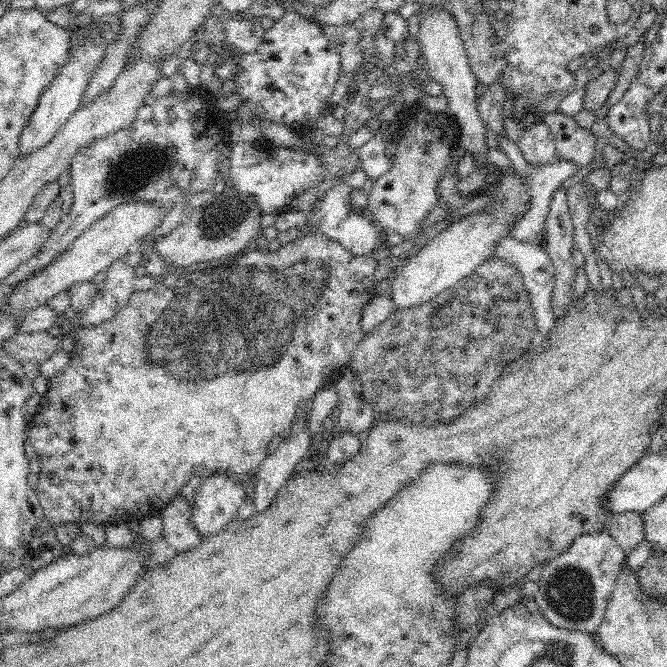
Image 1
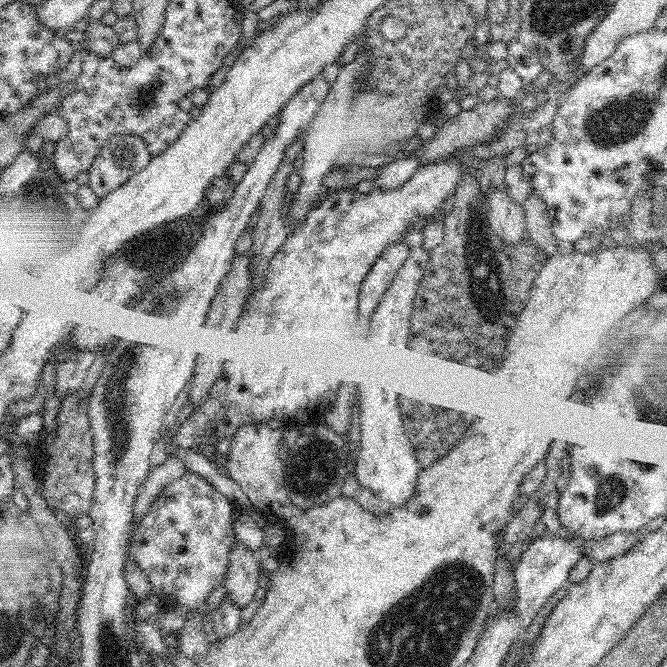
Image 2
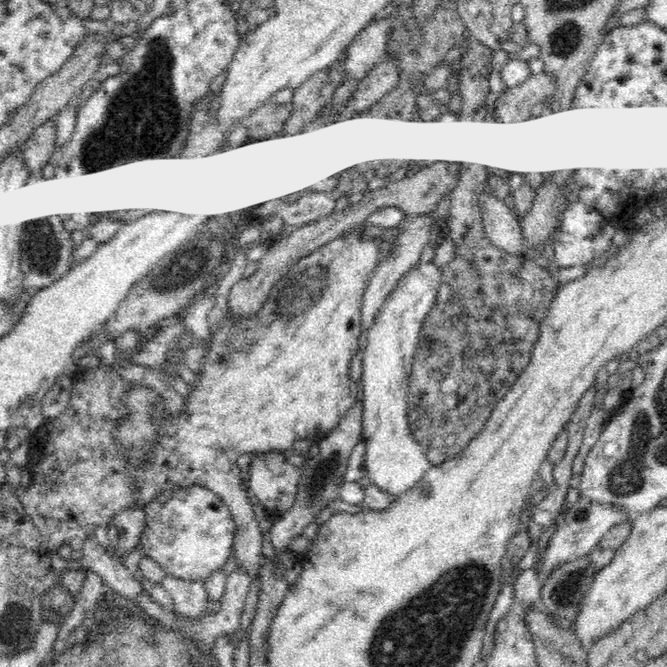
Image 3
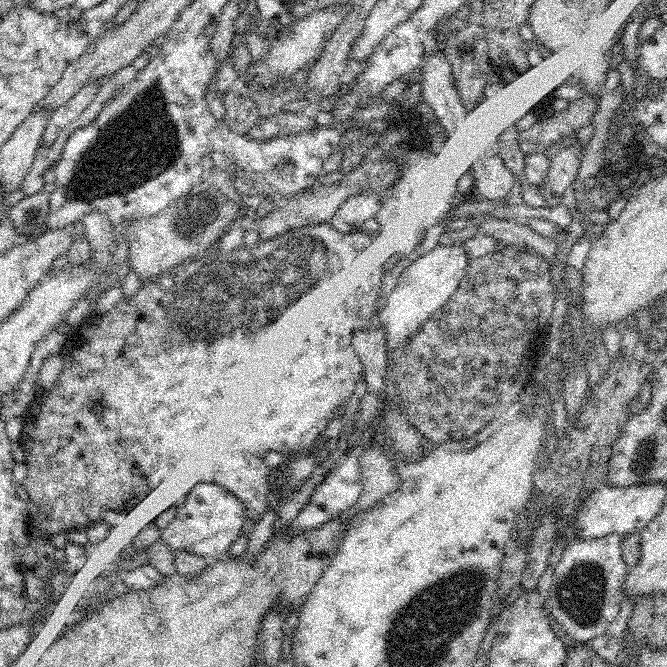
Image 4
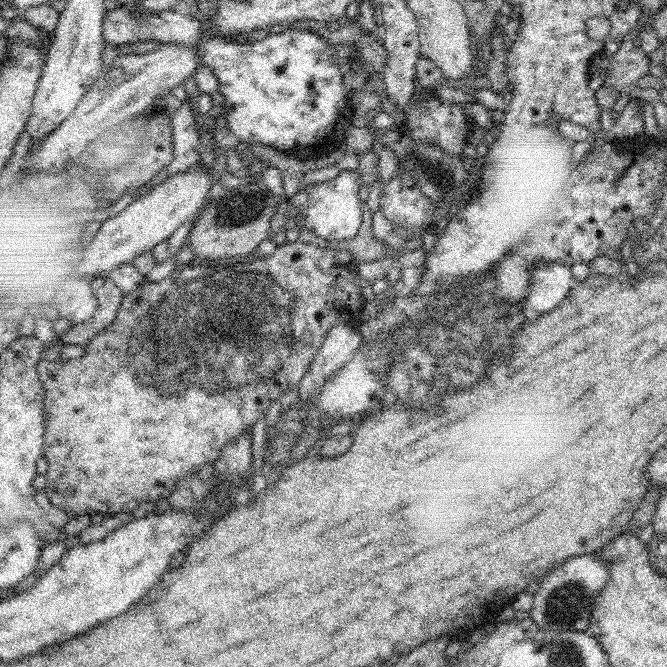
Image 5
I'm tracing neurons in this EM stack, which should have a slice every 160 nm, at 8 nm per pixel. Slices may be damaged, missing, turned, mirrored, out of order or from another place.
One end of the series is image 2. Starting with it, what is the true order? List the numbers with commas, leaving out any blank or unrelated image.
2, 3, 4, 1, 5

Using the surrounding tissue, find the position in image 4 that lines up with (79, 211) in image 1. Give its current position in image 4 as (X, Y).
(68, 201)

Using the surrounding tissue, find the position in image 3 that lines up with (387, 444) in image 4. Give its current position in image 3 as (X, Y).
(377, 460)

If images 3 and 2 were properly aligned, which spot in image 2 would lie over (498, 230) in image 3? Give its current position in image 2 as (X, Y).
(501, 196)

